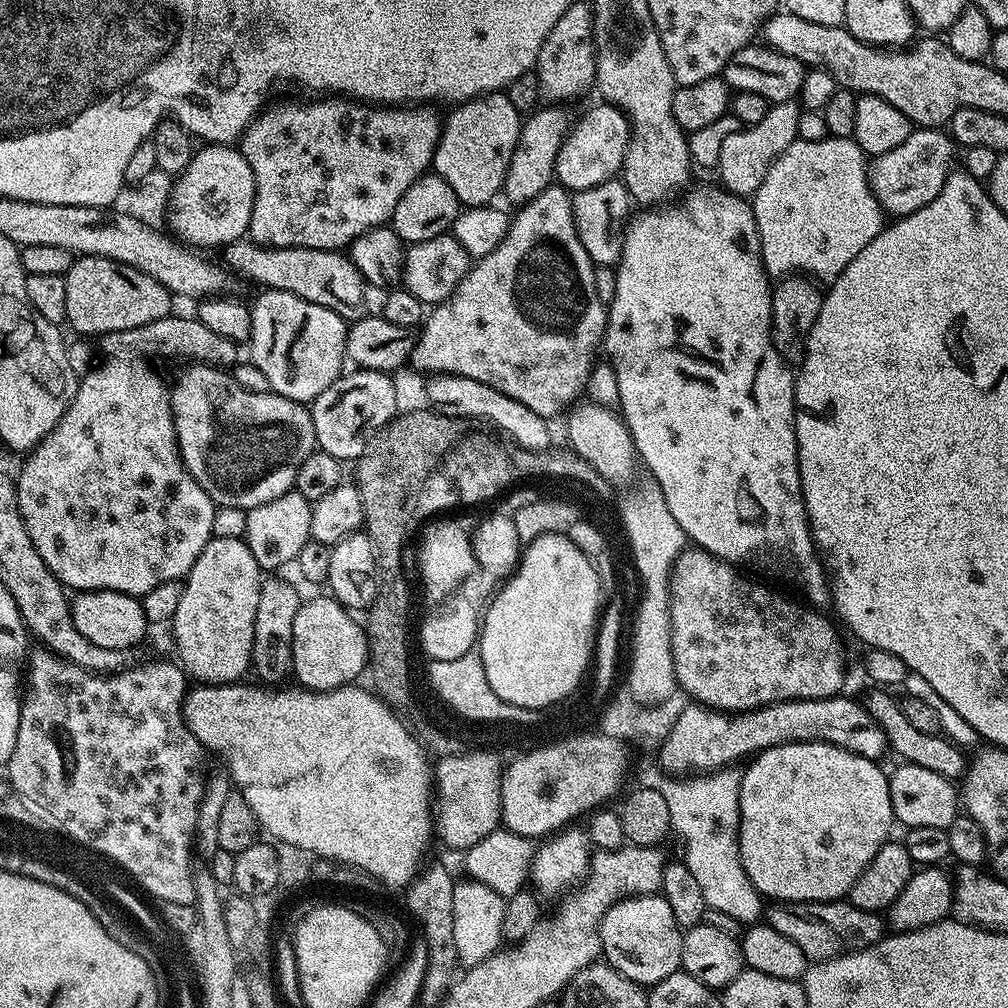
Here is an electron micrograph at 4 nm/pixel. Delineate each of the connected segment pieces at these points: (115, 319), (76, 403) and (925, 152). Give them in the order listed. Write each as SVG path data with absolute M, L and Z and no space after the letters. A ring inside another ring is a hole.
M80 256L73 259L70 270L65 272L66 282L66 314L67 323L84 338L97 338L107 331L133 329L148 322L157 322L166 318L173 311L174 297L167 288L162 287L150 274L142 274L142 270L134 270L134 266L126 266L122 262L114 262L101 256Z
M105 359L105 364L97 363L91 370L79 377L76 393L68 403L66 414L62 414L59 422L40 439L39 444L27 453L24 465L20 468L20 477L15 477L16 497L22 514L22 522L26 526L26 534L30 534L30 542L34 542L34 550L42 554L42 562L61 584L69 589L76 588L80 592L121 592L127 596L143 598L154 586L162 586L162 582L184 580L194 566L198 554L212 539L214 514L217 505L198 486L198 482L188 472L184 460L180 457L180 447L176 441L176 427L172 417L172 397L169 385L143 359L114 360Z
M920 128L912 131L902 146L894 146L894 150L886 150L886 154L875 157L867 169L867 180L881 209L892 218L909 216L940 195L948 182L952 148L954 141L947 131Z

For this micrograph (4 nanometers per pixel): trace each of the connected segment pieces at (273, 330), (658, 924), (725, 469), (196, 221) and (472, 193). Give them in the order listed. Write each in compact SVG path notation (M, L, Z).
M261 291L256 301L251 301L252 348L251 363L266 374L272 391L278 396L307 405L318 398L346 368L346 338L349 325L334 310L306 302L289 292Z
M660 894L632 896L629 900L620 900L610 906L610 910L606 910L600 923L600 951L603 959L626 978L641 986L657 984L662 982L662 978L670 978L670 974L681 971L683 941L684 932L674 918L674 913L670 911L670 902L666 902Z
M723 186L716 188L696 188L693 192L685 191L684 204L677 208L664 208L665 206L656 206L651 210L644 210L641 216L633 215L630 223L624 230L624 245L620 250L620 262L615 265L616 272L616 293L612 296L612 304L606 308L606 335L602 341L603 351L608 351L606 356L607 363L611 364L614 374L618 378L618 394L620 402L619 411L622 413L622 419L628 425L628 432L632 435L632 445L636 447L637 457L649 468L651 479L660 487L662 494L666 498L666 506L670 506L670 514L678 518L678 526L682 526L685 537L695 547L705 548L711 556L717 556L719 560L727 560L733 566L744 566L740 564L753 564L756 568L765 568L768 572L773 572L776 576L781 576L784 580L793 580L806 595L809 596L811 603L816 606L828 604L830 600L830 588L826 583L826 573L821 561L818 559L818 553L815 544L812 543L812 532L808 529L808 520L804 510L804 496L800 493L800 471L798 470L798 450L796 449L796 381L794 379L793 369L778 354L778 350L772 341L772 289L770 277L767 270L764 269L762 254L760 253L760 239L758 238L758 226L752 213L752 205L745 197L735 196Z
M210 143L200 147L193 151L190 166L175 177L169 194L166 224L171 235L185 245L200 250L223 249L248 236L250 210L254 210L256 193L254 174L239 147Z
M503 91L486 92L483 96L473 96L455 105L456 108L449 116L445 115L442 120L440 130L440 141L436 147L436 152L432 156L431 171L435 175L441 176L454 190L454 194L460 199L461 205L475 210L491 205L495 196L501 195L506 170L510 166L510 158L516 153L520 142L520 126L522 123L522 113L514 110L514 105L510 103L510 98Z

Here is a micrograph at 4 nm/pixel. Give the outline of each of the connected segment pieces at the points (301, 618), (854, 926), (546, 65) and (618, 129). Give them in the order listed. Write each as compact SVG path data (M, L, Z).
M331 595L316 596L313 600L305 599L300 605L298 615L294 617L294 634L292 635L292 670L303 687L314 692L329 692L331 688L343 688L351 685L360 675L365 675L370 664L368 654L368 633L355 620L353 613L339 604Z
M789 900L772 902L766 908L766 922L774 930L778 930L778 934L786 934L786 938L790 938L790 942L796 943L802 949L802 954L806 954L806 958L810 962L833 960L848 952L866 950L866 946L874 946L877 942L883 940L886 935L886 920L881 913L867 912L844 900L826 900L823 904L790 902Z
M574 2L554 22L554 30L546 34L542 50L538 50L535 74L540 83L540 95L548 102L576 100L587 88L591 89L596 82L596 56L590 35L590 8L587 3Z
M599 102L580 121L573 123L564 137L556 159L555 179L573 193L613 179L624 167L628 145L628 120L612 104Z

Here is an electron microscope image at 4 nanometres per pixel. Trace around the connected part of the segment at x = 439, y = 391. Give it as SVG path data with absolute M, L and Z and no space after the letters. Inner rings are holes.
M433 372L424 384L424 396L436 410L452 410L460 408L459 415L464 418L473 416L476 420L489 420L496 428L501 428L516 444L521 444L529 454L545 451L548 444L548 424L545 417L534 414L530 406L522 406L514 398L494 390L494 386L486 386L486 382L474 382L474 378L466 378L458 374Z

